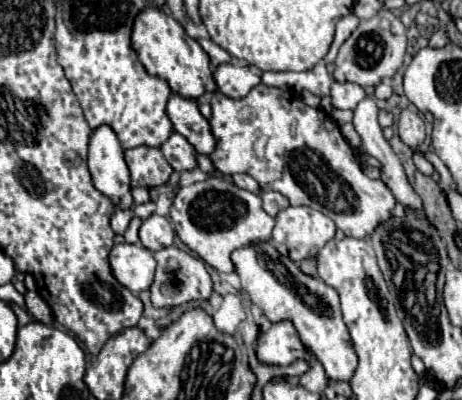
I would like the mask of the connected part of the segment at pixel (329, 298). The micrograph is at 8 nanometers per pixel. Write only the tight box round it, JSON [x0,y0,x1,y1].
[232,243,358,381]

